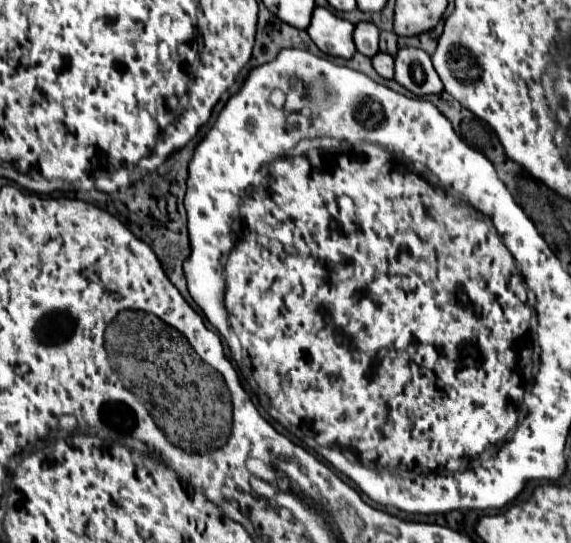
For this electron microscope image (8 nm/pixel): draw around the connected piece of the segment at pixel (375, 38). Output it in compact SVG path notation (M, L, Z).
M359 23L355 27L355 45L357 45L357 51L367 55L367 57L373 57L377 55L379 51L379 29L373 25L373 23Z

